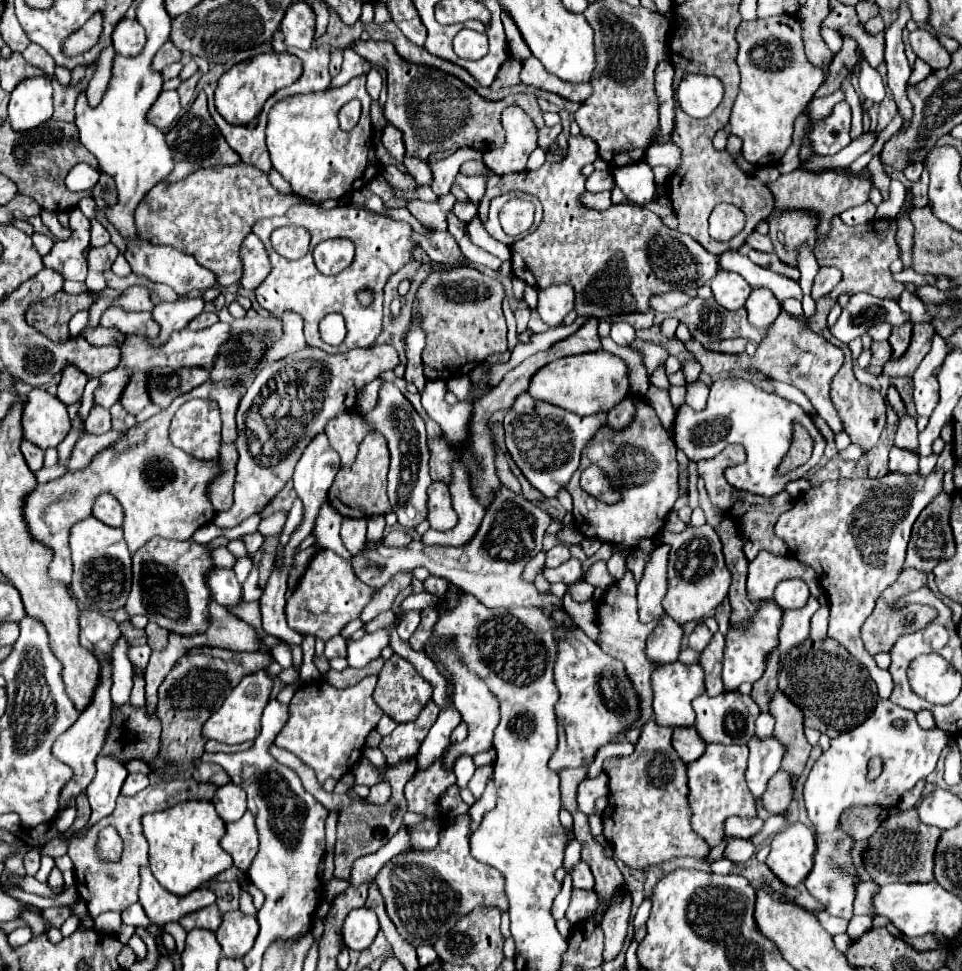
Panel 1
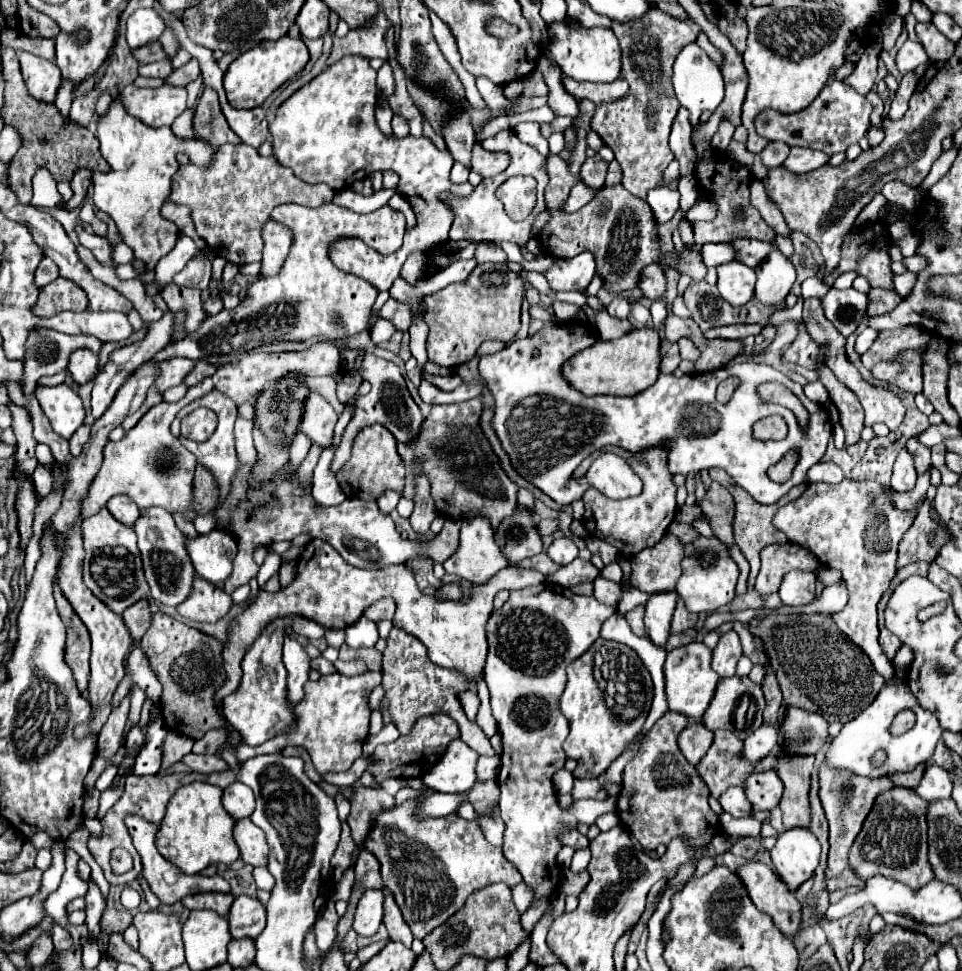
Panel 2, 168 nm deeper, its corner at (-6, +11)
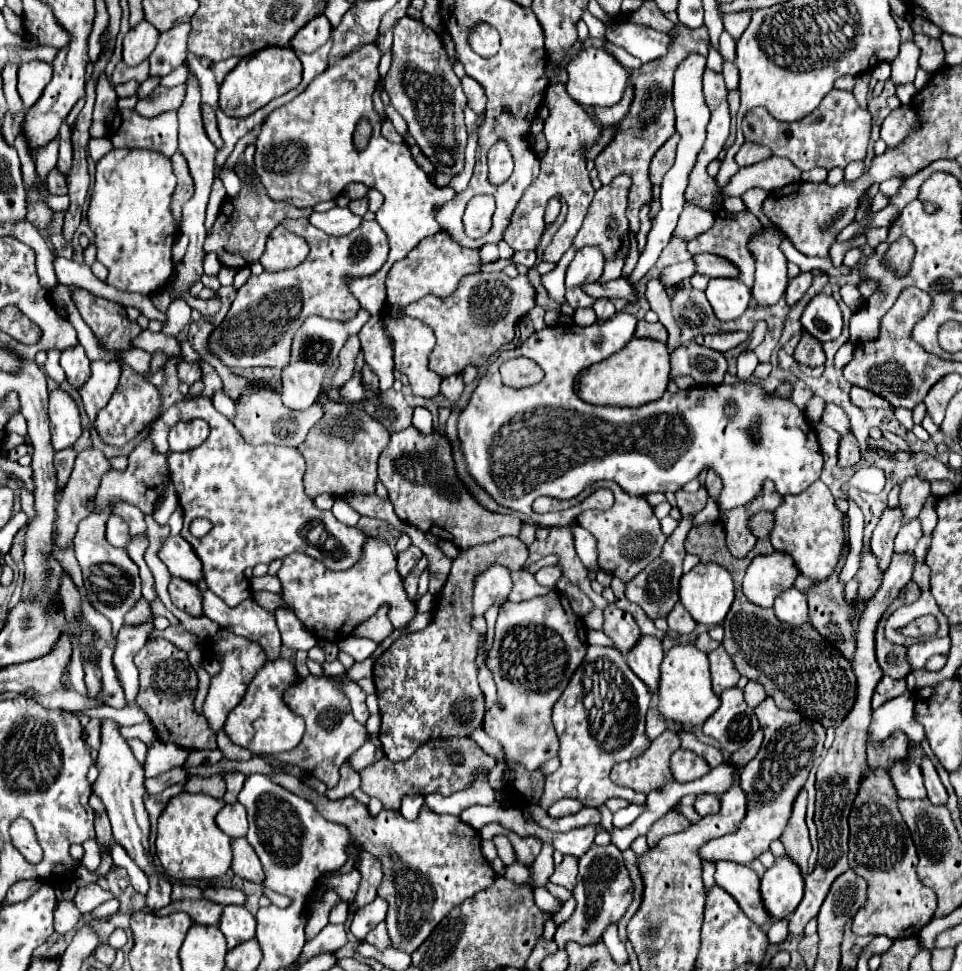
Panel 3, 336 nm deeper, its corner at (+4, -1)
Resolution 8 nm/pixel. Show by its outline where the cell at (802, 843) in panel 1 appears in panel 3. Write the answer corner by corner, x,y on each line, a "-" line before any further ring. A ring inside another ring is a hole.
776,858
774,866
766,870
760,884
760,896
764,910
772,920
790,918
802,900
804,878
798,866
788,858

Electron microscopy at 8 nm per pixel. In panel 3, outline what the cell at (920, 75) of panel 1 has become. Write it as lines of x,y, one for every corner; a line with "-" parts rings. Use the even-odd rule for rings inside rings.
814,168
810,171
803,172
801,174
801,181
803,180
804,182
815,182
815,183
820,183
826,180
827,178
827,170
824,168

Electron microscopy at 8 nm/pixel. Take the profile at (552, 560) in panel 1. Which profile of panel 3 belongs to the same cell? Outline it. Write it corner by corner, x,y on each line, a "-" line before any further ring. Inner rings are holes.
546,566
546,568
540,568
534,578
540,586
546,586
546,588
554,588
558,578
562,576
562,568
560,566

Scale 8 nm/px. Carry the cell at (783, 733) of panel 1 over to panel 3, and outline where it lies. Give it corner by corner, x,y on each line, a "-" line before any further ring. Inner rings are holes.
802,790
794,802
792,818
780,836
780,842
786,848
788,858
800,868
802,876
806,876
808,870
808,856
810,856
810,838
808,838
808,828
806,828
806,790

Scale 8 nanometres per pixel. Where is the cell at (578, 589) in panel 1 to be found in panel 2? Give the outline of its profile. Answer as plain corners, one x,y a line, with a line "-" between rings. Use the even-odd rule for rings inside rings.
598,576
594,580
594,592
592,592
592,596
598,602
604,602
604,604
618,604
620,602
620,586
616,582
610,582
610,580

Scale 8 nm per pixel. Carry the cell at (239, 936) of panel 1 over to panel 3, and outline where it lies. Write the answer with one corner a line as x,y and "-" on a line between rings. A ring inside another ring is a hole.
224,906
218,928
226,936
228,950
256,936
256,918
244,906

